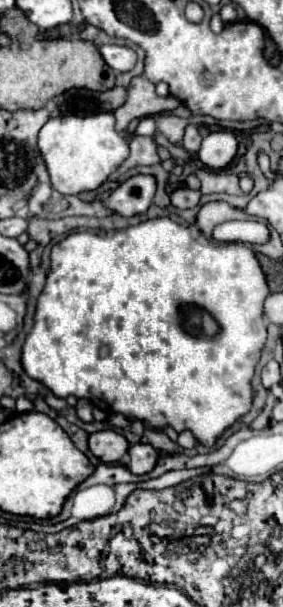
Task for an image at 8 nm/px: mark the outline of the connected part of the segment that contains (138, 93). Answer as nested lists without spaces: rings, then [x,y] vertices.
[[[145,76],[133,78],[127,92],[129,92],[127,102],[113,112],[119,132],[123,132],[133,118],[143,118],[151,116],[151,114],[165,112],[166,104],[181,104],[177,98],[173,98],[171,95],[168,95],[167,98],[157,96],[155,84],[149,82]]]

